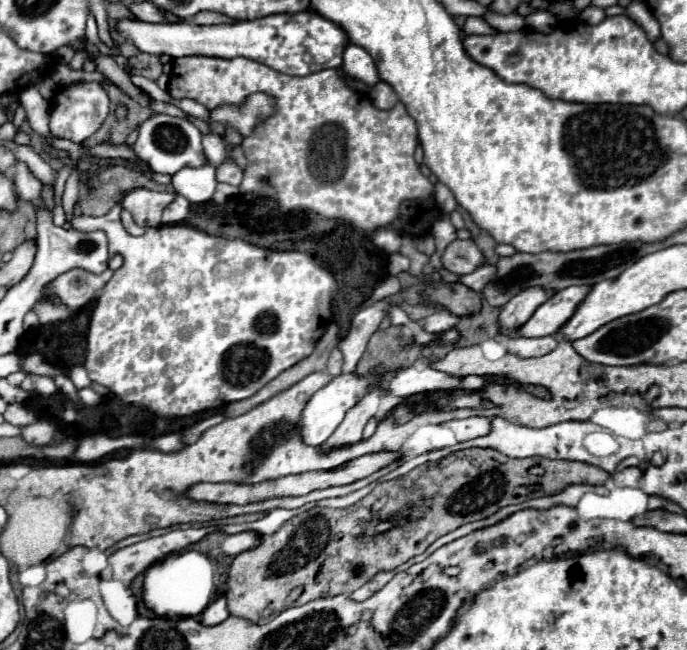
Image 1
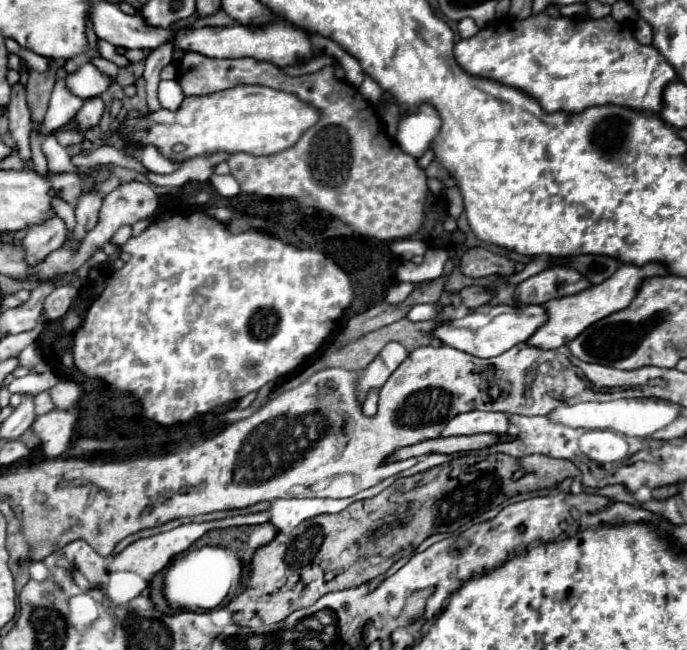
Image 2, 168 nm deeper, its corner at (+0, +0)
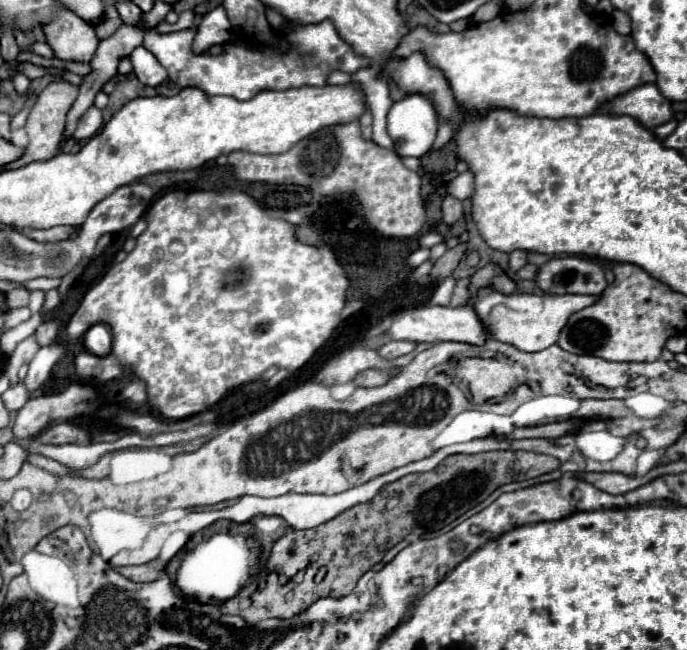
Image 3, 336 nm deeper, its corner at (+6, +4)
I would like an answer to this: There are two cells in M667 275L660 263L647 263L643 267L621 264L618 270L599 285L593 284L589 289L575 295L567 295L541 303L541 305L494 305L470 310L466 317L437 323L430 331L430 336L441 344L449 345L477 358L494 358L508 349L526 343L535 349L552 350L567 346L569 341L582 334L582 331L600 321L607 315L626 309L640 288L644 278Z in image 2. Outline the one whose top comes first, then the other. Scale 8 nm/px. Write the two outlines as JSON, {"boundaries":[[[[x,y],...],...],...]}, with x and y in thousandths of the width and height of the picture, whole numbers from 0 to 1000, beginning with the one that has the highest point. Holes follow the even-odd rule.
{"boundaries":[[[[942,405],[936,411],[927,408],[904,406],[900,415],[872,438],[863,437],[857,445],[844,448],[837,454],[825,454],[787,466],[795,477],[798,492],[792,500],[783,503],[780,511],[766,523],[766,531],[779,537],[803,538],[825,532],[828,525],[847,514],[847,509],[873,494],[884,485],[891,485],[897,478],[911,475],[932,443],[937,428],[946,428],[955,423],[971,423],[971,417],[961,405]]],[[[709,469],[684,477],[678,488],[671,491],[639,495],[624,514],[642,529],[677,540],[678,545],[694,551],[719,551],[754,528],[764,528],[795,492],[795,477],[787,469]]]]}

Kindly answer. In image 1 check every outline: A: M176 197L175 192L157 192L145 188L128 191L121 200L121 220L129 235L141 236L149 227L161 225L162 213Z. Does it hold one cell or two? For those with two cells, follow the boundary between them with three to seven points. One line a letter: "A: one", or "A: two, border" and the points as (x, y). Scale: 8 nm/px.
A: two, border (122, 209), (125, 209), (133, 220), (145, 229)

